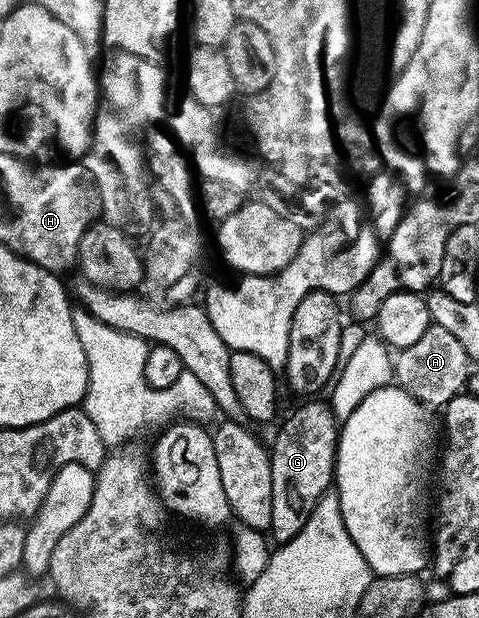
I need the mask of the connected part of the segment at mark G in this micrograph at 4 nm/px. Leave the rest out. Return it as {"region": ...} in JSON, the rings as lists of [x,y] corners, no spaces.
{"region":[[[304,400],[300,407],[285,420],[276,434],[276,439],[270,442],[270,520],[272,529],[270,538],[273,543],[283,544],[294,540],[298,532],[302,532],[302,524],[310,520],[310,512],[318,504],[323,494],[333,485],[336,472],[336,444],[338,441],[338,420],[327,401]]]}

